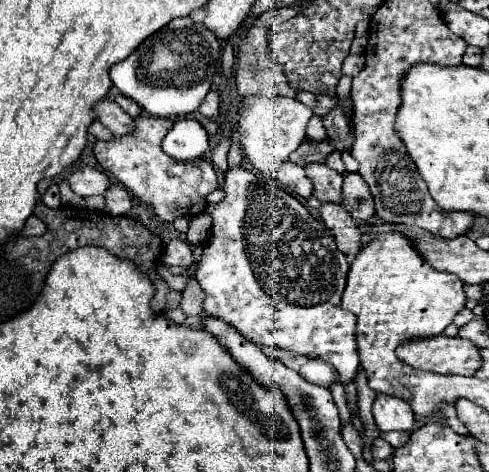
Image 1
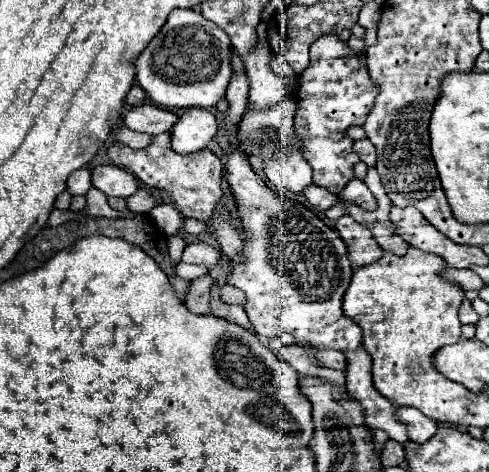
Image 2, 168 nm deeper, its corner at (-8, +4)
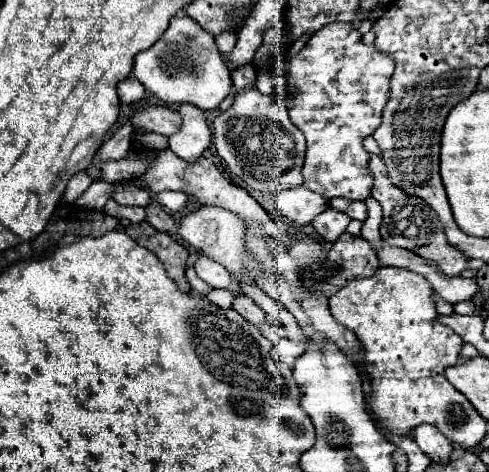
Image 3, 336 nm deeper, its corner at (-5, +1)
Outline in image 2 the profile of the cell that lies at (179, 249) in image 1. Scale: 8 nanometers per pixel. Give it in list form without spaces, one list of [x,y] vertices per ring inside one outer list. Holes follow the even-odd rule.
[[[190,243],[182,253],[182,263],[196,263],[212,269],[220,259],[220,253],[208,243]]]

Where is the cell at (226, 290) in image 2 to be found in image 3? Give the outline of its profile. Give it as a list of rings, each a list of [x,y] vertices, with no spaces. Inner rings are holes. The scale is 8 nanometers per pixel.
[[[237,296],[235,302],[233,302],[233,310],[237,310],[243,318],[247,318],[255,326],[267,322],[267,314],[251,298],[247,298],[247,296]]]

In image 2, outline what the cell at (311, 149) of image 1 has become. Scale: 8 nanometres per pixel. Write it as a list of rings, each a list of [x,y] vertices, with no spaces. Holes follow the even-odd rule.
[[[320,37],[310,47],[310,65],[300,75],[300,89],[296,93],[296,117],[300,119],[296,129],[304,137],[304,159],[314,171],[314,183],[336,195],[354,177],[352,165],[358,161],[352,151],[352,139],[344,133],[348,127],[364,125],[376,97],[376,87],[368,77],[366,65],[356,57],[358,53],[350,51],[340,37]]]

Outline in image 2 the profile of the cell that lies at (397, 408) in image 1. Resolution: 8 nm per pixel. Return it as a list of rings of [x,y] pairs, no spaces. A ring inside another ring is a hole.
[[[406,405],[396,407],[394,415],[396,415],[396,419],[400,419],[400,423],[406,425],[408,437],[412,441],[416,441],[416,443],[428,441],[436,433],[436,429],[438,429],[436,423],[430,417],[424,417],[424,413],[420,413],[418,409],[406,407]]]

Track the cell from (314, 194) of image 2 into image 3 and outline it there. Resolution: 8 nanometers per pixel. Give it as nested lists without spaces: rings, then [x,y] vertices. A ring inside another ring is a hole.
[[[327,208],[317,220],[313,220],[313,228],[321,234],[325,242],[335,242],[349,226],[349,216],[341,212],[333,212],[333,208]]]

